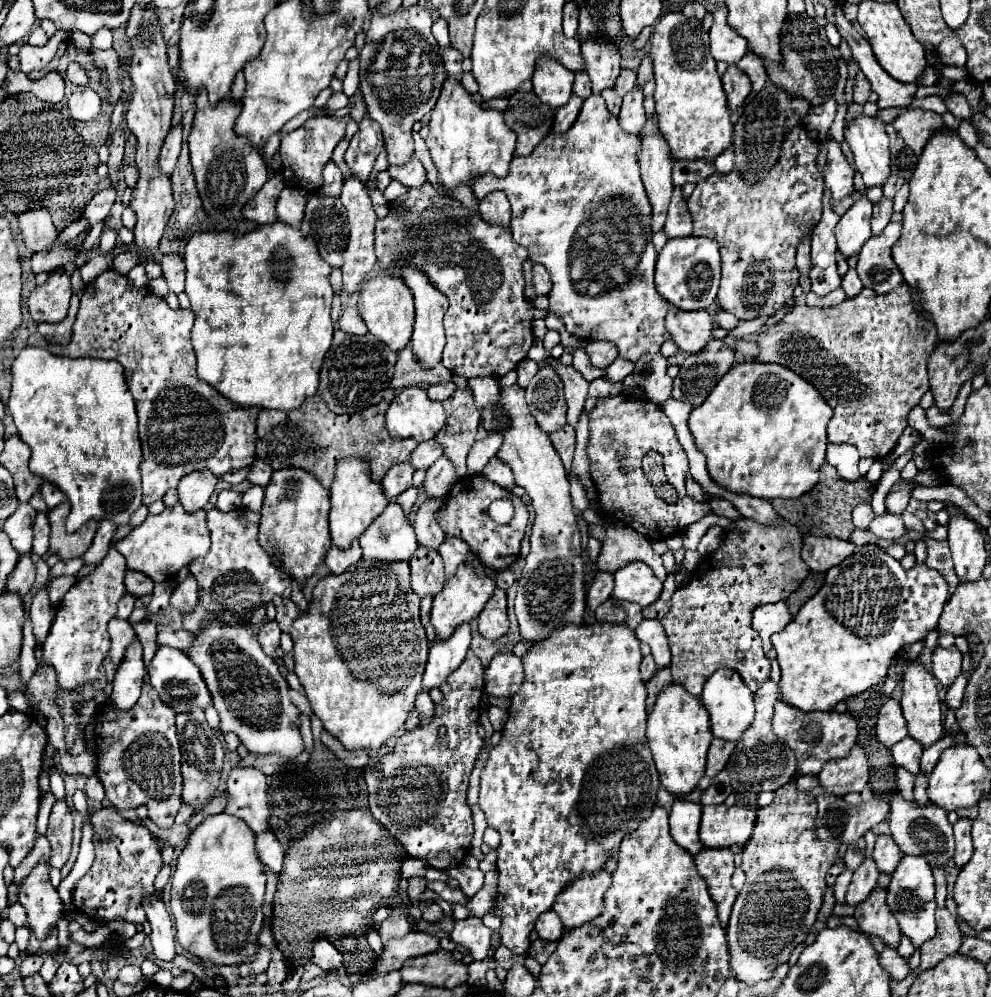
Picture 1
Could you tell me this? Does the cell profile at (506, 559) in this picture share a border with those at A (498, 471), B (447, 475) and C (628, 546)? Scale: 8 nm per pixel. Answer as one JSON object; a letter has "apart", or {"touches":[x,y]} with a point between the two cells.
{"A":{"touches":[494,483]},"B":{"touches":[452,488]},"C":"apart"}

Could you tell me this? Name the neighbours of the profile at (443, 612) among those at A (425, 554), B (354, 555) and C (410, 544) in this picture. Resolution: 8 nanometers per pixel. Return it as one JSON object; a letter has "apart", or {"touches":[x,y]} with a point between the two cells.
{"A":{"touches":[441,589]},"B":"apart","C":"apart"}

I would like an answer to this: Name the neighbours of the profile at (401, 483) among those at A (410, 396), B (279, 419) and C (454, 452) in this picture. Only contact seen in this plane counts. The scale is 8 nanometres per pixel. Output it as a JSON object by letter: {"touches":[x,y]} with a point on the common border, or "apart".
{"A":"apart","B":{"touches":[392,466]},"C":"apart"}

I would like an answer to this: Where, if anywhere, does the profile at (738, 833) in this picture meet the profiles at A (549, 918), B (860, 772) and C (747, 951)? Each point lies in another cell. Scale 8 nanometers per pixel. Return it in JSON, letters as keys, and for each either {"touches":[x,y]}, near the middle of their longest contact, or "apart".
{"A":"apart","B":"apart","C":{"touches":[753,828]}}

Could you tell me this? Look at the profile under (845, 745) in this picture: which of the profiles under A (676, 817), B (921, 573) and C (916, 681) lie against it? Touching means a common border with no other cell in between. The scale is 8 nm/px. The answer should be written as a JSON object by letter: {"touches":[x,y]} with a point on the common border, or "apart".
{"A":"apart","B":{"touches":[803,710]},"C":"apart"}

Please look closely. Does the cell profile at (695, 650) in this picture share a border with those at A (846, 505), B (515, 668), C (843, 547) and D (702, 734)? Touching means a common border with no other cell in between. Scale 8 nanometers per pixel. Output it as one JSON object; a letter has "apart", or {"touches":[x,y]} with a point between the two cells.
{"A":{"touches":[792,524]},"B":"apart","C":{"touches":[802,555]},"D":{"touches":[685,689]}}

